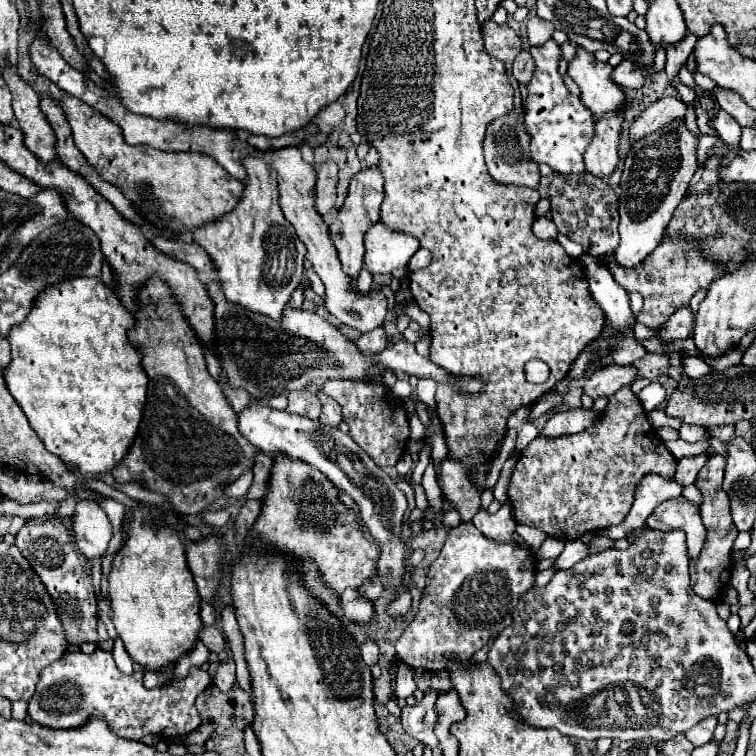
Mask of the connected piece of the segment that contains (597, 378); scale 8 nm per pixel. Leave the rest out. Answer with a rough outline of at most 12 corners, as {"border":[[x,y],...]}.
{"border":[[602,366],[588,376],[584,394],[612,396],[632,384],[634,366]]}

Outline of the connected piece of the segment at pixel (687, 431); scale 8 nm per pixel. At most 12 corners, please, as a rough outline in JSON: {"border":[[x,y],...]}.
{"border":[[682,424],[684,442],[704,442],[712,434],[704,426]]}

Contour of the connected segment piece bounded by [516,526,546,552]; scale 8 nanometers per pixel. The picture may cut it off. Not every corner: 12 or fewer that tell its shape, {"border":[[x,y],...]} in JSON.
{"border":[[518,526],[518,534],[526,534],[532,552],[538,552],[546,540],[544,532]]}

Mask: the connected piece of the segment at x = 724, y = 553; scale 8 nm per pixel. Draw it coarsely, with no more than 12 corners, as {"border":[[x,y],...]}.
{"border":[[724,456],[696,478],[706,540],[692,590],[712,602],[730,582],[738,530],[722,488]]}

